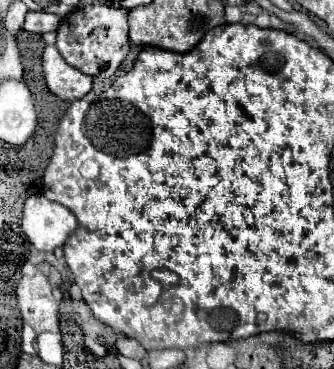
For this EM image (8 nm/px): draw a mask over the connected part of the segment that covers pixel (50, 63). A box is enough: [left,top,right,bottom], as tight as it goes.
[42,46,92,100]

